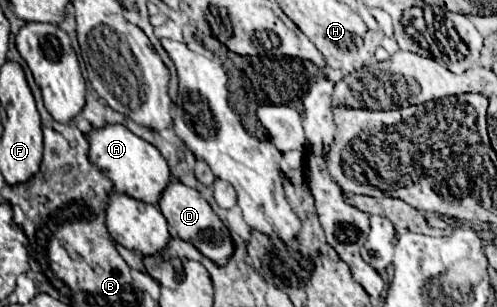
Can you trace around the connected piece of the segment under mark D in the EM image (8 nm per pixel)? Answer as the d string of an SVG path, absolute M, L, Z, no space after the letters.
M173 179L167 185L167 189L163 191L163 195L161 195L159 209L165 215L171 233L175 233L177 237L181 237L183 241L189 241L199 253L203 253L207 259L211 259L219 267L229 261L229 257L235 251L233 239L231 239L227 227L223 225L223 221L215 215L215 211L211 209L211 205L203 199L203 195L197 189L191 189L187 185L183 185L181 181Z

